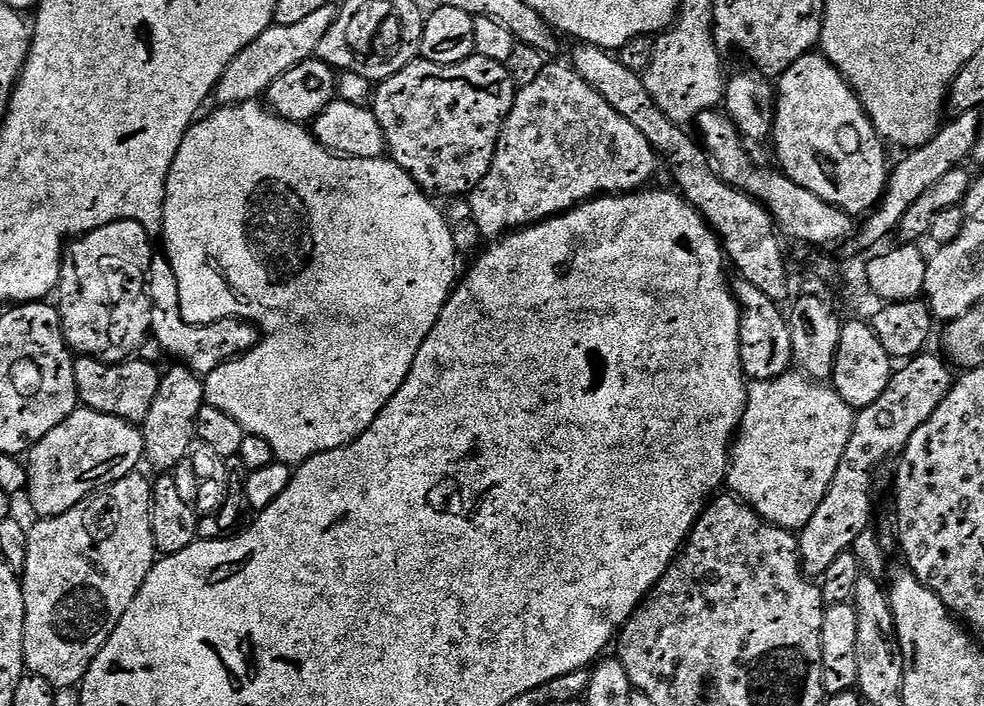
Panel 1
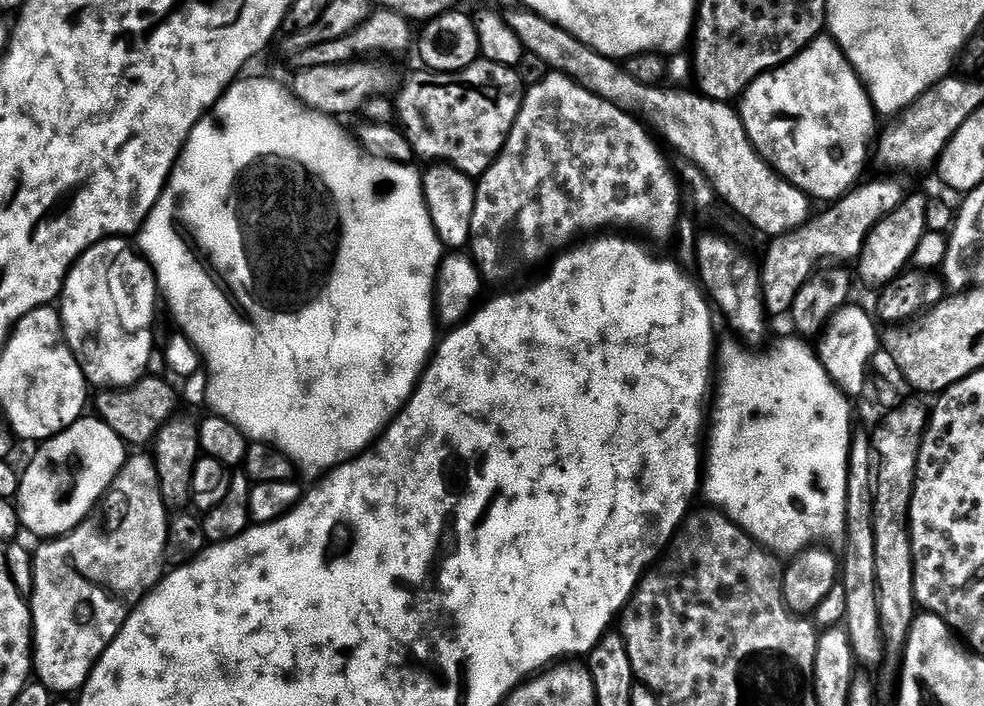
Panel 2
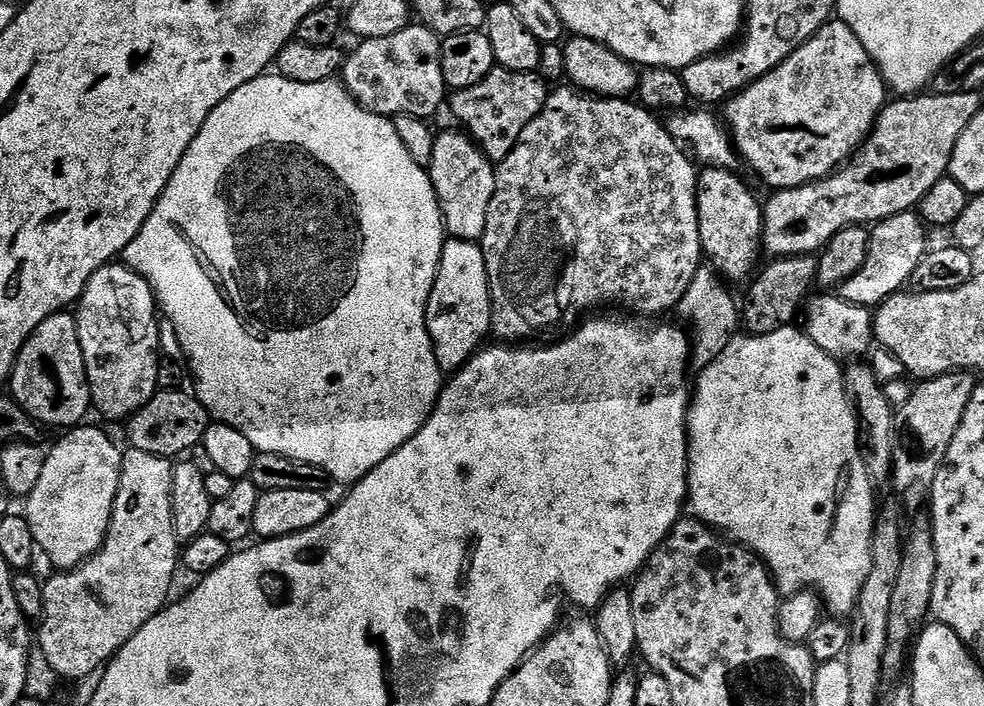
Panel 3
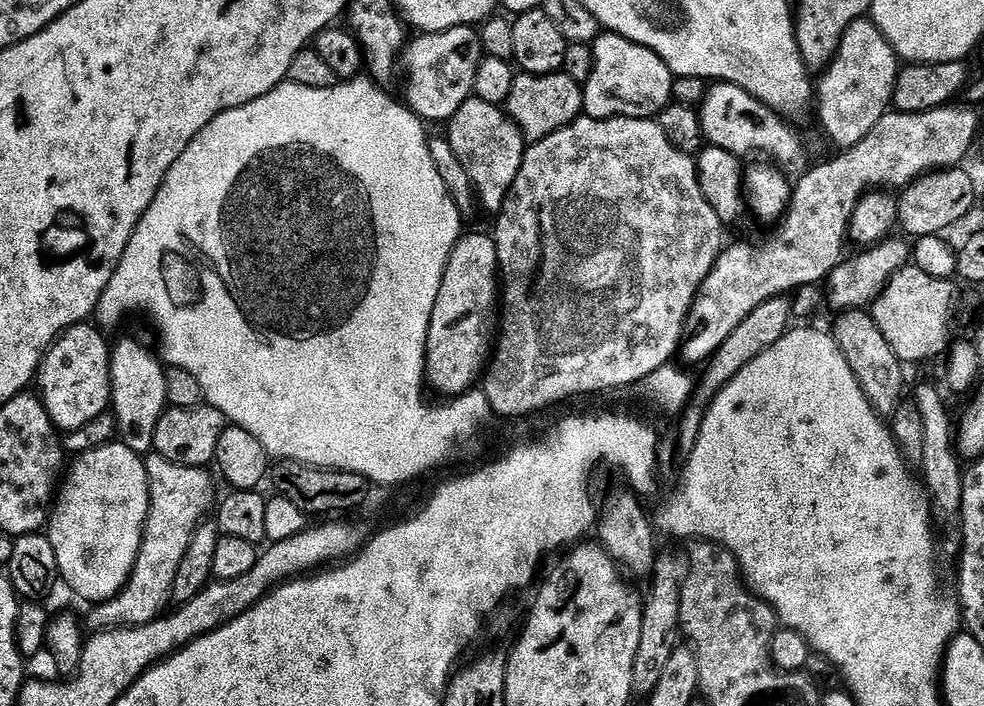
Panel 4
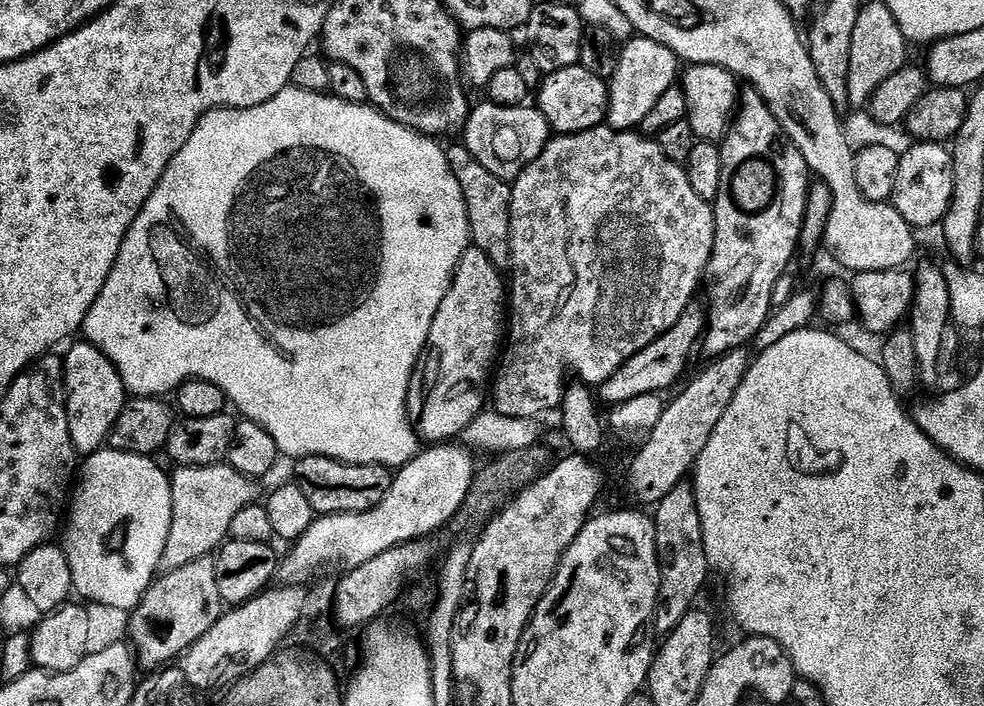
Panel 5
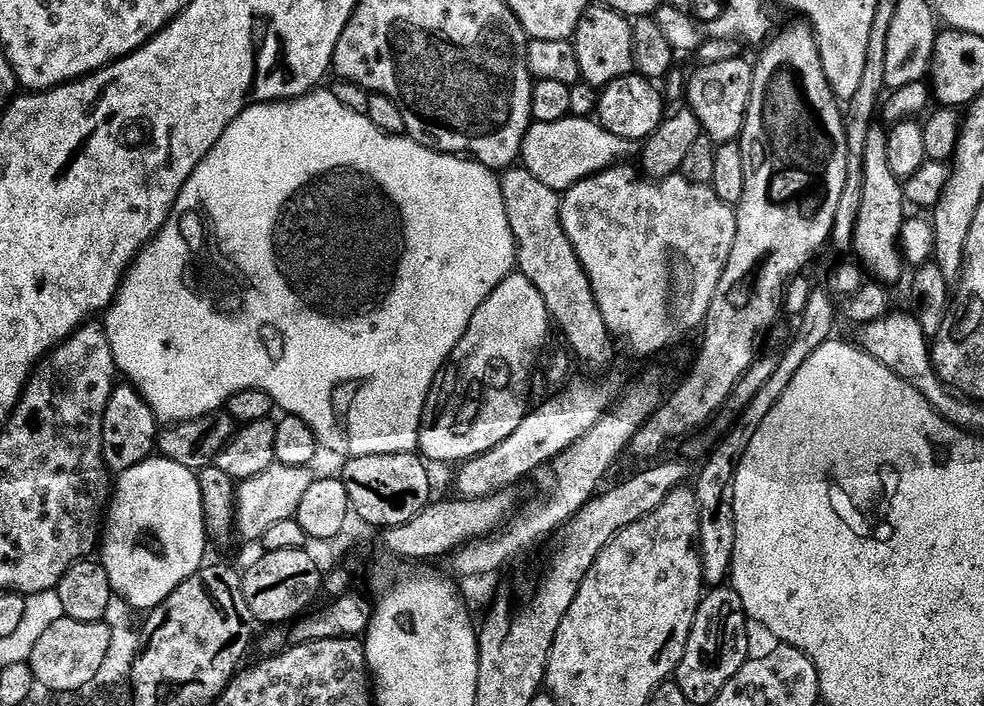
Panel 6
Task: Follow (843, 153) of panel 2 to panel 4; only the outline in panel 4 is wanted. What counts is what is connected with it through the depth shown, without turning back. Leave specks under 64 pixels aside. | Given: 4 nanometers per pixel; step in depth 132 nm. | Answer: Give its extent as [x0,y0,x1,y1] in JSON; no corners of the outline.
[699,19,897,165]

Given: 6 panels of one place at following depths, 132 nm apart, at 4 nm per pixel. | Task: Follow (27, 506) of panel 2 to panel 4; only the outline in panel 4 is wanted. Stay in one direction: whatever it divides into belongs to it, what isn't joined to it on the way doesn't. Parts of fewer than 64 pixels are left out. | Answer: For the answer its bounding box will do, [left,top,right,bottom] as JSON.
[46,444,149,602]

